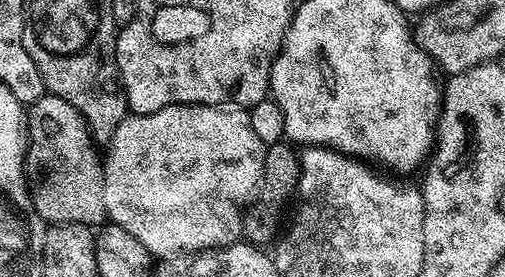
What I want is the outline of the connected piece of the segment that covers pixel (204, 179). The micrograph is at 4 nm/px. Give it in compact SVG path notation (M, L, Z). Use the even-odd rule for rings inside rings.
M173 104L167 108L156 110L152 114L135 116L127 114L119 126L116 127L114 137L108 145L108 153L104 156L104 206L107 217L113 223L124 226L128 234L133 234L139 242L149 250L154 258L178 258L183 254L195 252L209 252L211 248L226 248L230 244L237 244L243 239L242 218L247 207L250 195L259 191L262 183L262 171L264 170L264 158L267 145L262 144L254 124L250 121L249 111L238 106L215 106L213 104Z

